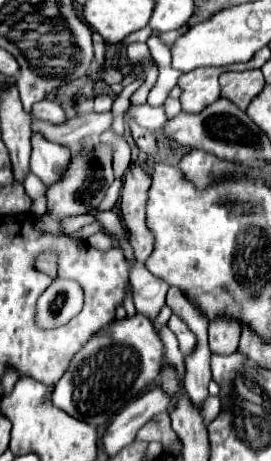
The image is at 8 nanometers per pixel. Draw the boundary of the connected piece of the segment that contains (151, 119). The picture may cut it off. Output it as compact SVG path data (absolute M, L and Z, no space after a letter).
M138 105L138 107L130 107L128 115L132 115L138 121L138 125L142 125L150 131L158 131L166 123L166 115L164 115L162 107Z

